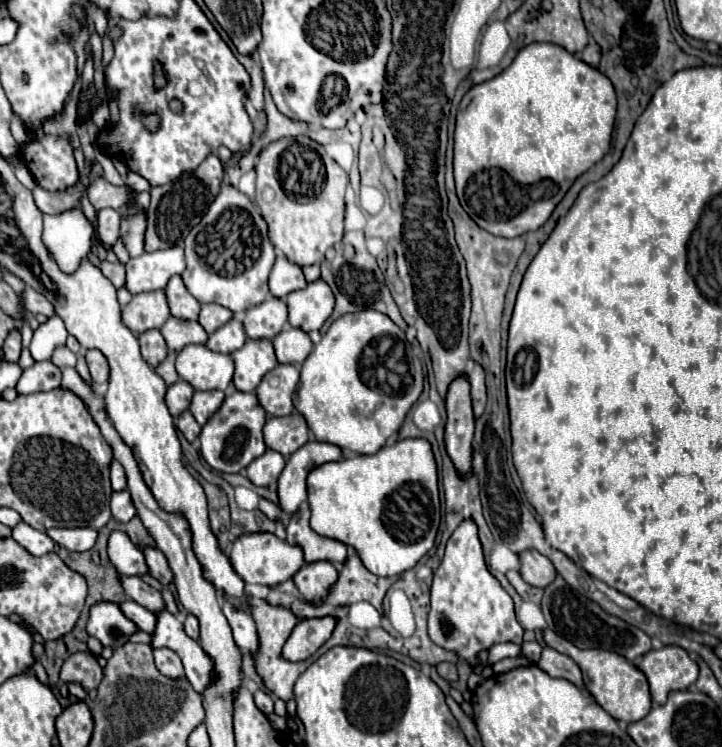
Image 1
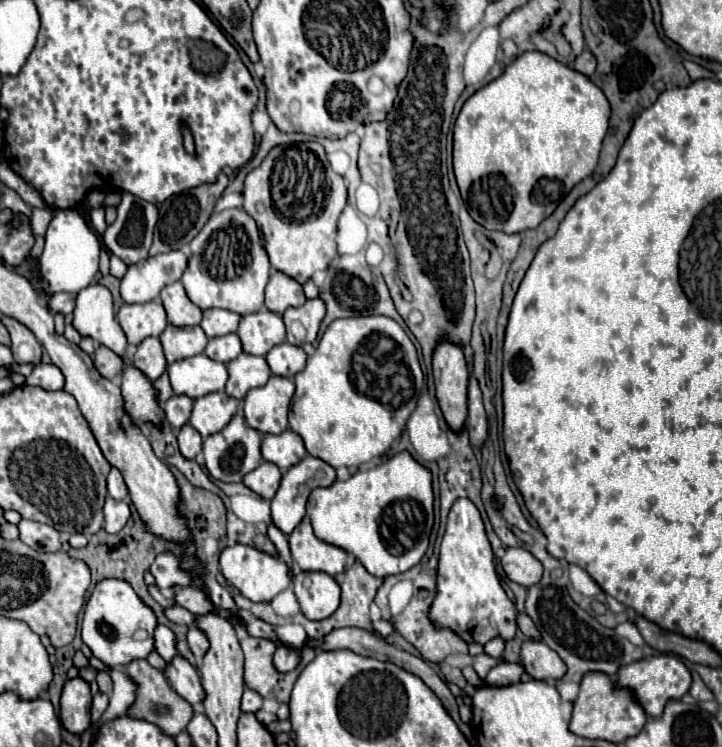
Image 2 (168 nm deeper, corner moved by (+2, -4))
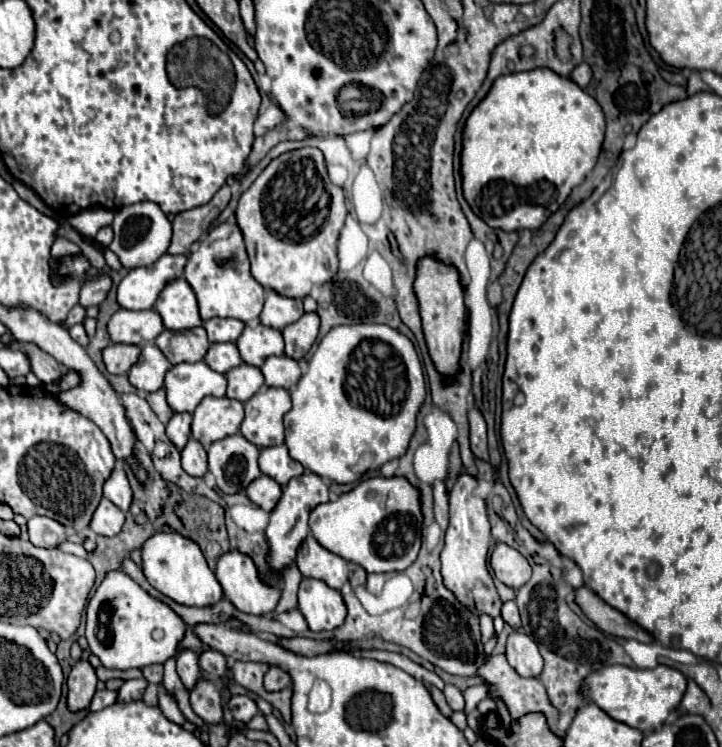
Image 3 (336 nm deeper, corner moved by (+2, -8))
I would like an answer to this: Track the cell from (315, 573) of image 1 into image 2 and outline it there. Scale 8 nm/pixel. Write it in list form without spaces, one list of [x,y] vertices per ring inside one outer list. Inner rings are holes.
[[[301,571],[293,577],[293,587],[301,605],[301,613],[311,621],[323,621],[339,607],[341,589],[327,573]]]

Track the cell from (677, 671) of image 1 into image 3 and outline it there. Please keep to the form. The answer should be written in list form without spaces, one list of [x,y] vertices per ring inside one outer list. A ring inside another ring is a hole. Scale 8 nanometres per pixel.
[[[611,665],[595,671],[585,679],[585,695],[597,703],[613,719],[627,723],[639,731],[653,731],[661,727],[671,709],[679,707],[683,693],[687,689],[687,679],[681,671],[657,665],[655,669],[633,669],[625,665]]]

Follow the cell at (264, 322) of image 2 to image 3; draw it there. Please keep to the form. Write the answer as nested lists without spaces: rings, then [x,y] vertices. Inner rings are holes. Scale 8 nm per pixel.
[[[245,325],[241,337],[237,339],[237,349],[245,363],[261,367],[267,357],[283,355],[283,335],[279,329],[269,325]]]

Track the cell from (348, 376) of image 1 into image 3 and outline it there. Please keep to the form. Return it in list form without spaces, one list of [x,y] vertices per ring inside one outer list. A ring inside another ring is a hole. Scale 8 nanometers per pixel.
[[[369,323],[333,327],[321,339],[307,373],[291,393],[293,407],[285,415],[285,445],[289,447],[289,455],[305,469],[337,483],[353,483],[365,471],[375,471],[407,451],[425,395],[425,379],[417,351],[401,331],[389,325]]]

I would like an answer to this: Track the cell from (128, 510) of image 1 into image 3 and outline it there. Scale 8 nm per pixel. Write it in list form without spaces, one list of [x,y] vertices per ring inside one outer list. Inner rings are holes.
[[[101,499],[93,519],[91,519],[91,531],[99,533],[99,535],[105,535],[105,537],[115,537],[121,533],[121,527],[125,523],[125,513],[113,505],[109,499]]]

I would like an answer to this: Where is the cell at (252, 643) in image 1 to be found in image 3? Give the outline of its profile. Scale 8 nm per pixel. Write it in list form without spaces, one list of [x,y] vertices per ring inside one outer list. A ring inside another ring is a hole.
[[[157,533],[145,541],[141,555],[143,555],[143,573],[147,581],[173,601],[193,607],[209,607],[221,601],[223,589],[215,573],[207,567],[201,549],[191,539],[185,539],[179,533]]]

